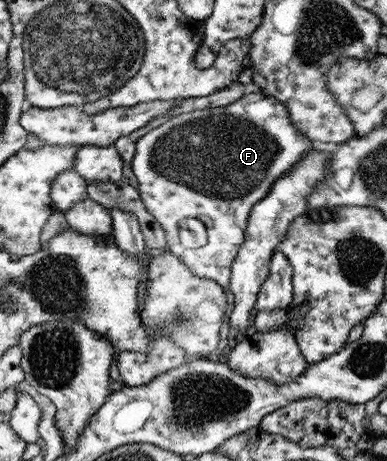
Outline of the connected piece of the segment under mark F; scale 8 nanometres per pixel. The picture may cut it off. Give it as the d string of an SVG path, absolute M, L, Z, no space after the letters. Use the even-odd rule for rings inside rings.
M262 91L243 94L225 107L193 110L175 115L165 123L151 129L137 143L137 154L132 170L139 183L139 194L147 212L151 213L166 232L168 249L196 276L215 280L230 288L234 260L246 242L251 210L269 195L272 186L289 173L314 146L312 140L291 122L286 104ZM201 221L205 227L205 241L187 239L187 223Z

